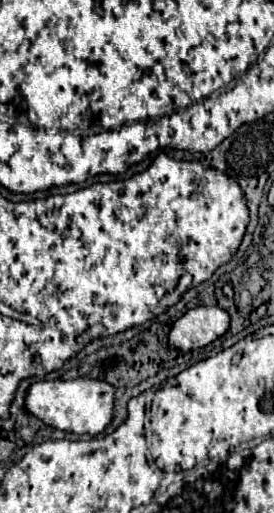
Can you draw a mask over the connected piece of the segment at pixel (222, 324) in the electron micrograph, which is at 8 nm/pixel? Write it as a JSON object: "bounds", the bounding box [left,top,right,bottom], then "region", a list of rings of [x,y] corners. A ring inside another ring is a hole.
{"bounds":[169,306,231,350],"region":[[[199,306],[185,312],[169,332],[169,344],[179,350],[195,350],[223,336],[231,326],[231,316],[219,306]]]}

